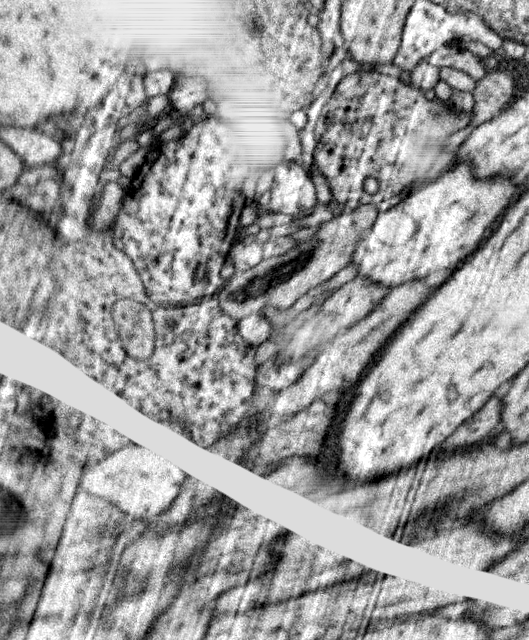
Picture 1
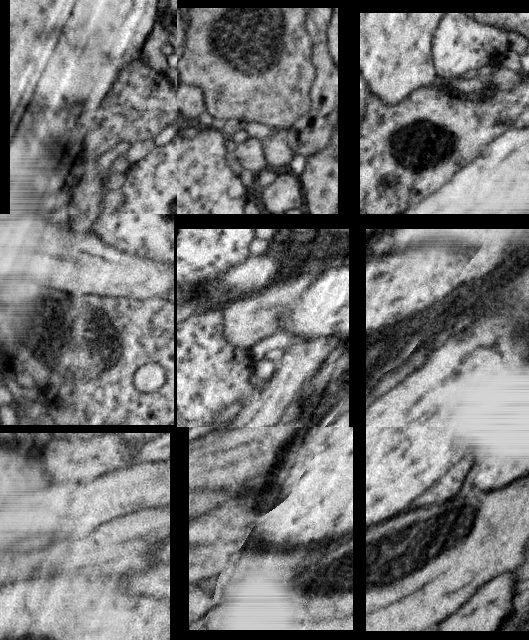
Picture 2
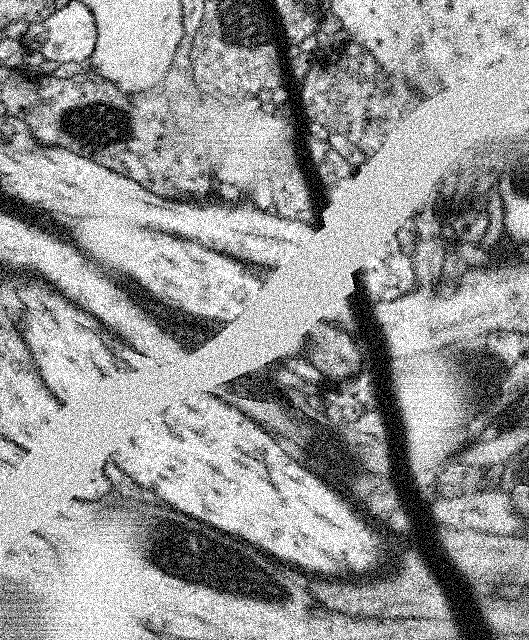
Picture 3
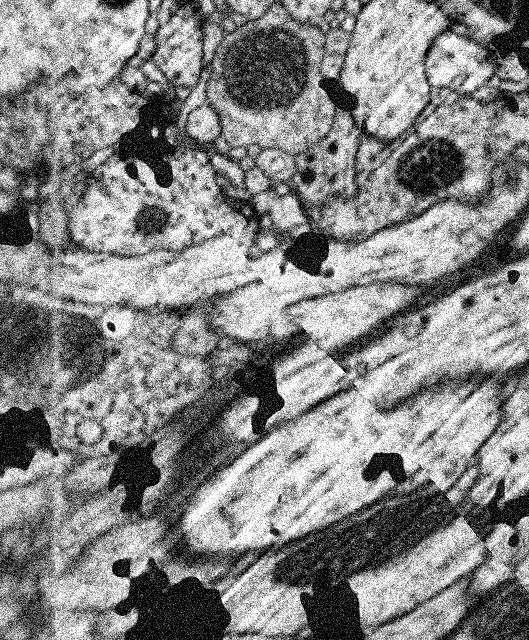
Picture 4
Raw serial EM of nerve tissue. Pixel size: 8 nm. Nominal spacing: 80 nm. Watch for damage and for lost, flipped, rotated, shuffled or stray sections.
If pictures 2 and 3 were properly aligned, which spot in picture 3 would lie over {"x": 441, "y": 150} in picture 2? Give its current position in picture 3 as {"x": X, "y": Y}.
{"x": 85, "y": 128}

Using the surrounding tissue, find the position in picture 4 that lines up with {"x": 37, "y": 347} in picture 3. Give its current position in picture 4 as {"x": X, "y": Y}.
{"x": 503, "y": 400}

